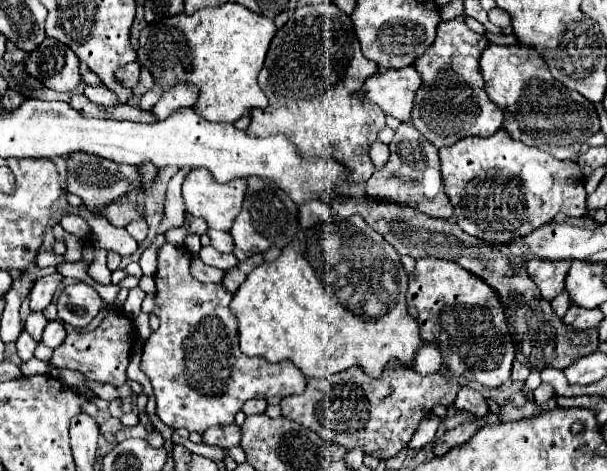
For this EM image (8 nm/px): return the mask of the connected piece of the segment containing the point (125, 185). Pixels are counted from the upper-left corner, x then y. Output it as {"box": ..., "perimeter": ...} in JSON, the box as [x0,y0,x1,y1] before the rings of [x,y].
{"box":[65,153,139,215],"perimeter":[[[73,153],[73,157],[67,157],[65,159],[65,165],[67,165],[67,191],[69,193],[75,193],[83,199],[83,203],[89,207],[91,213],[97,215],[97,205],[105,205],[105,203],[111,203],[119,197],[123,197],[125,193],[133,191],[139,181],[137,181],[137,167],[133,165],[117,165],[113,171],[109,171],[103,163],[99,163],[99,157],[93,157],[93,155],[87,155],[87,153]]]}

